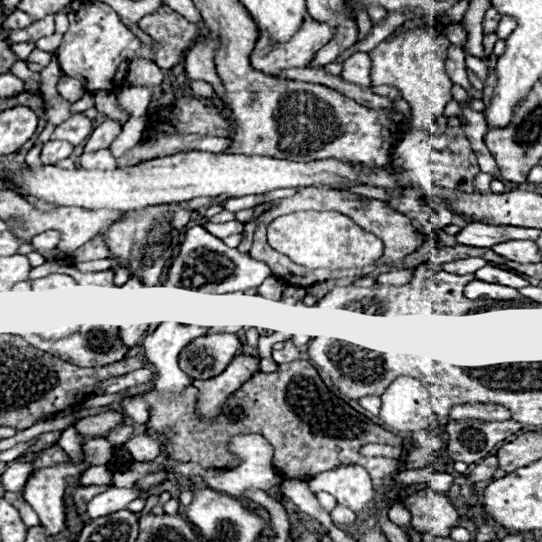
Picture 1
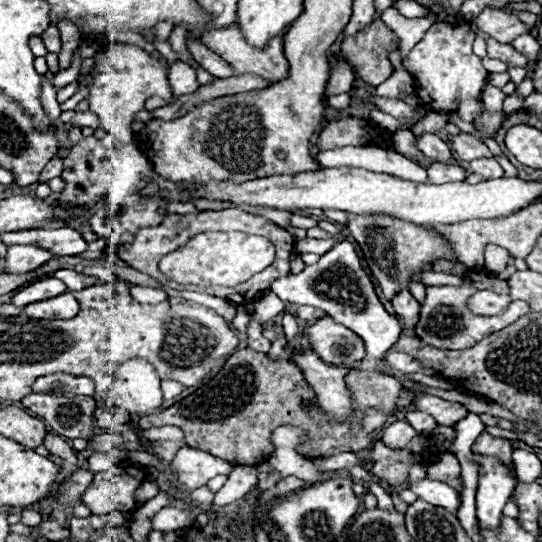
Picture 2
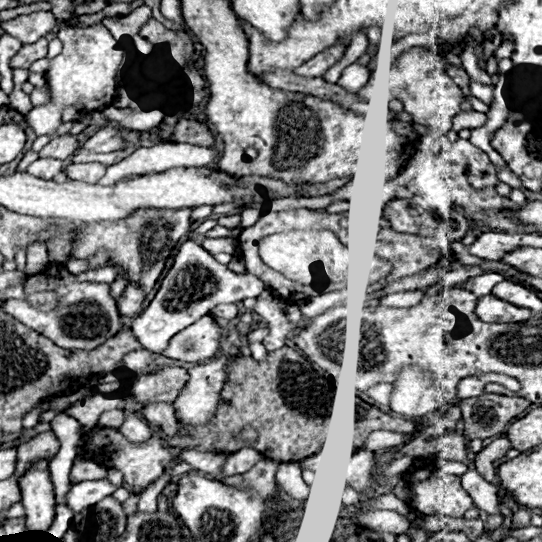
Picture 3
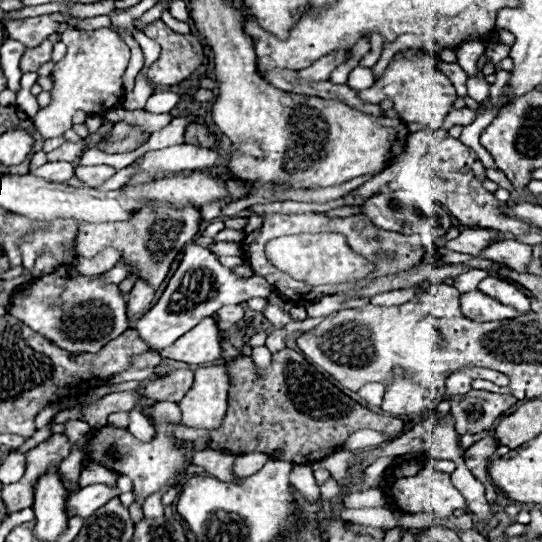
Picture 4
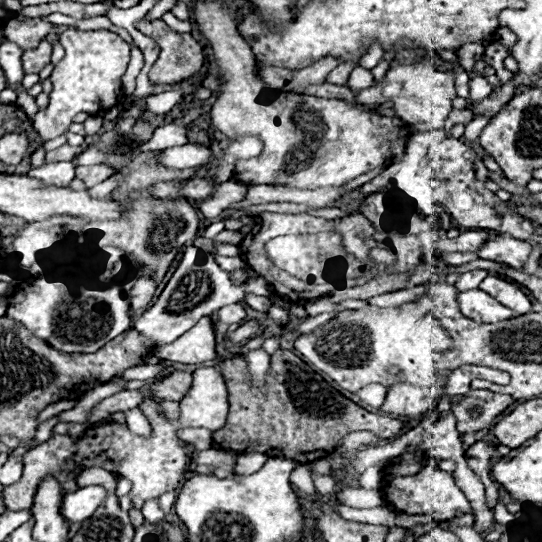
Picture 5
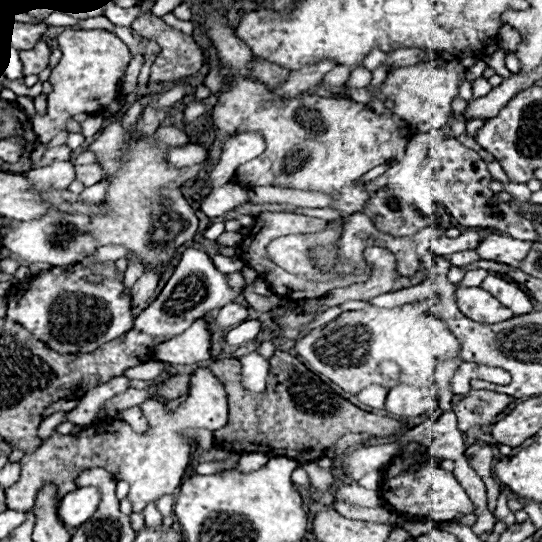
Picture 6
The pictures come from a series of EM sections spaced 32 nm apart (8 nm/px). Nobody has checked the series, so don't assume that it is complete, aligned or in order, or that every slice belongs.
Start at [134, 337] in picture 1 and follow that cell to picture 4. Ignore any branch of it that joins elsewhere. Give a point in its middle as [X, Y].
[139, 297]

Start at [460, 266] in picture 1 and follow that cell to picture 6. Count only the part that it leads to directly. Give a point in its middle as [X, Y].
[473, 279]

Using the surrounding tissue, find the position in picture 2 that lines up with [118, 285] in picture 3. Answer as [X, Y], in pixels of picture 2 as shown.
[415, 287]

